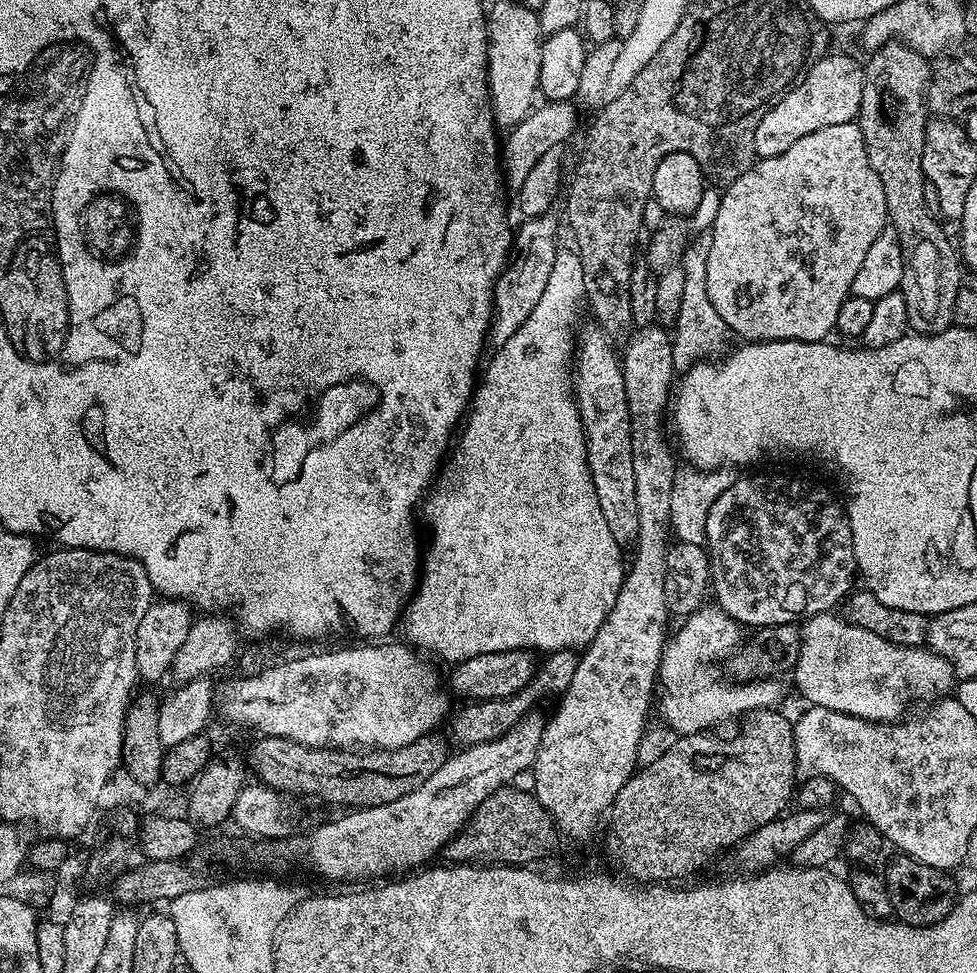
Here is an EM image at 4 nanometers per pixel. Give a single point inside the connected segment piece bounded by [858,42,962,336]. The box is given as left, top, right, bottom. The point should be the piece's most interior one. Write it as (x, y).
(893, 117)

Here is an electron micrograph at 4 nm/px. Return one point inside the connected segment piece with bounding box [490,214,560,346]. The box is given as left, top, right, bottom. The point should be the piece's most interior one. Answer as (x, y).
(520, 286)

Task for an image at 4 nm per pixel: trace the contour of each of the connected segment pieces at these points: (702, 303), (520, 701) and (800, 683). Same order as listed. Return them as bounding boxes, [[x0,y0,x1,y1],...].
[[671,235,730,370],[450,648,579,746],[794,611,954,724]]

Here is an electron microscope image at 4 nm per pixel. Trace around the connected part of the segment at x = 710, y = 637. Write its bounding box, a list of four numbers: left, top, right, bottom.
[658,606,784,736]

